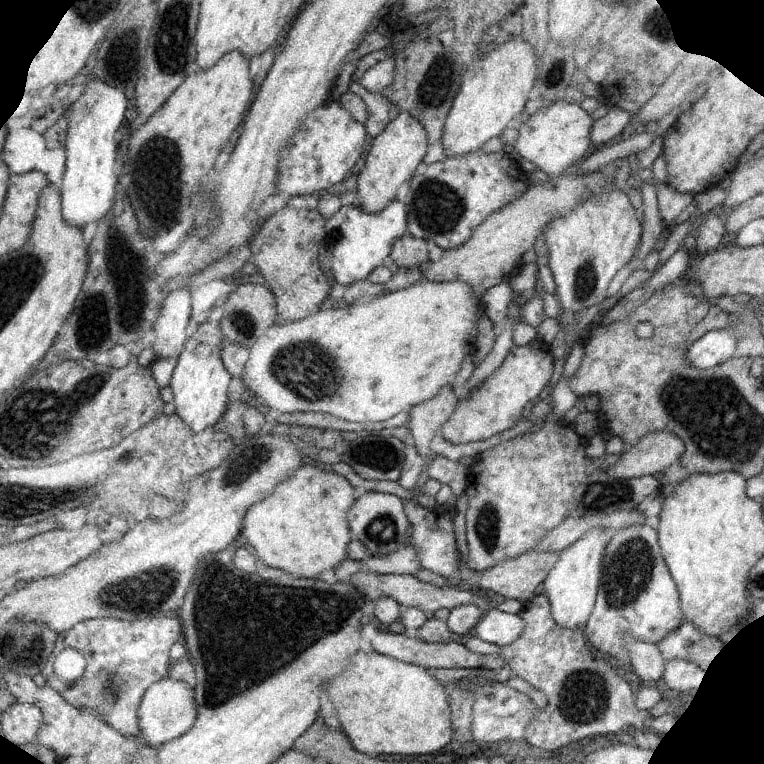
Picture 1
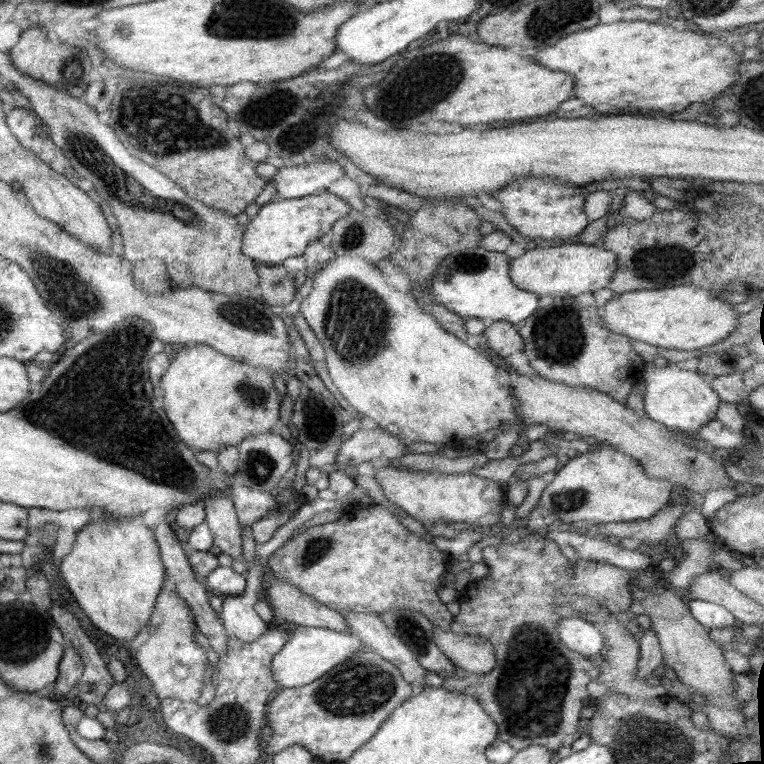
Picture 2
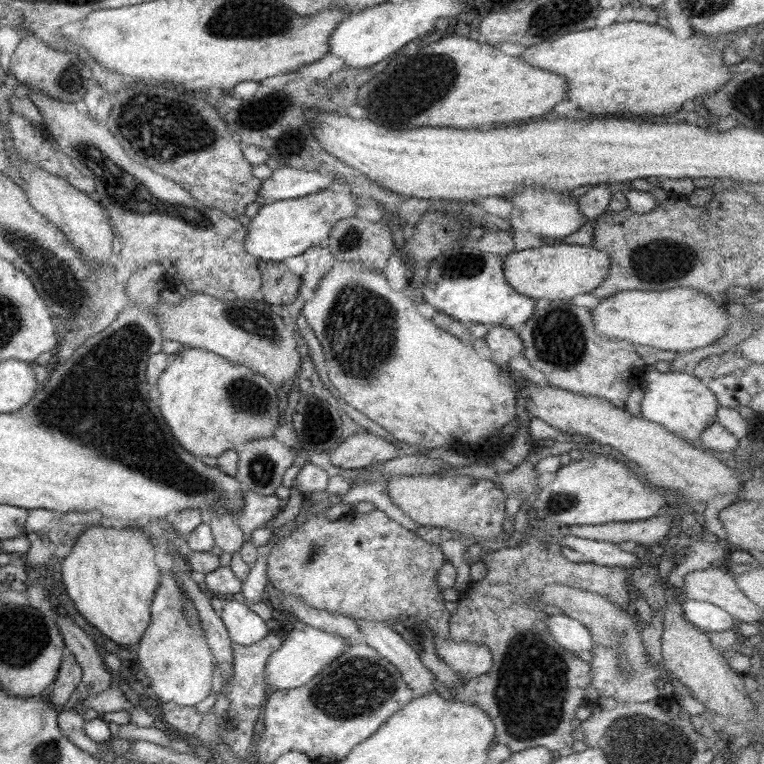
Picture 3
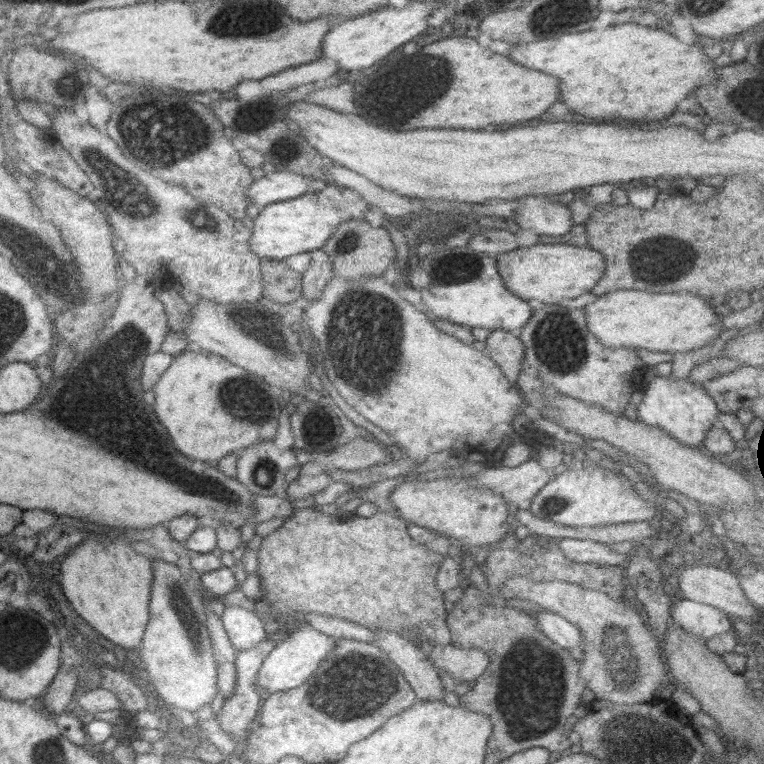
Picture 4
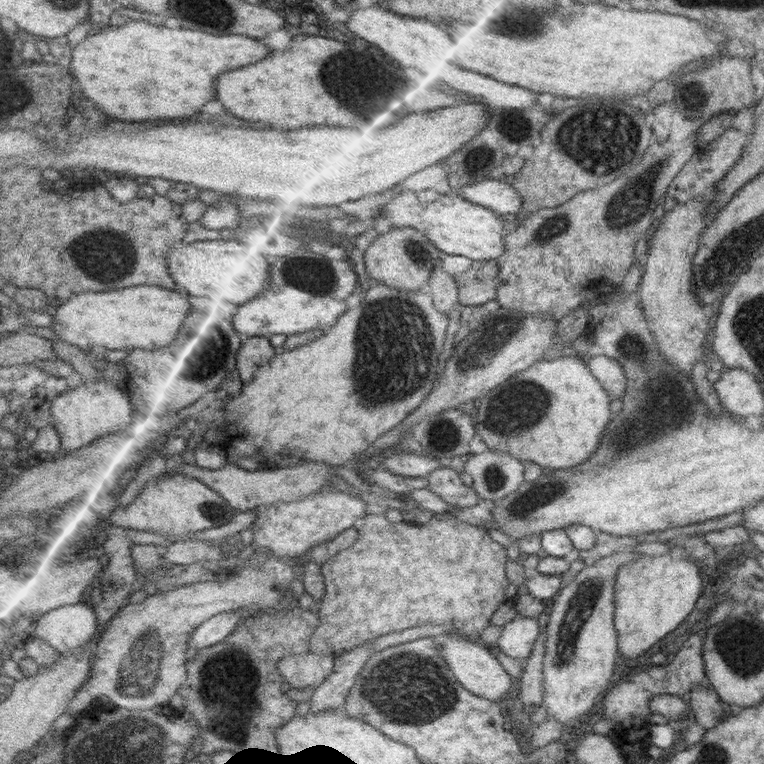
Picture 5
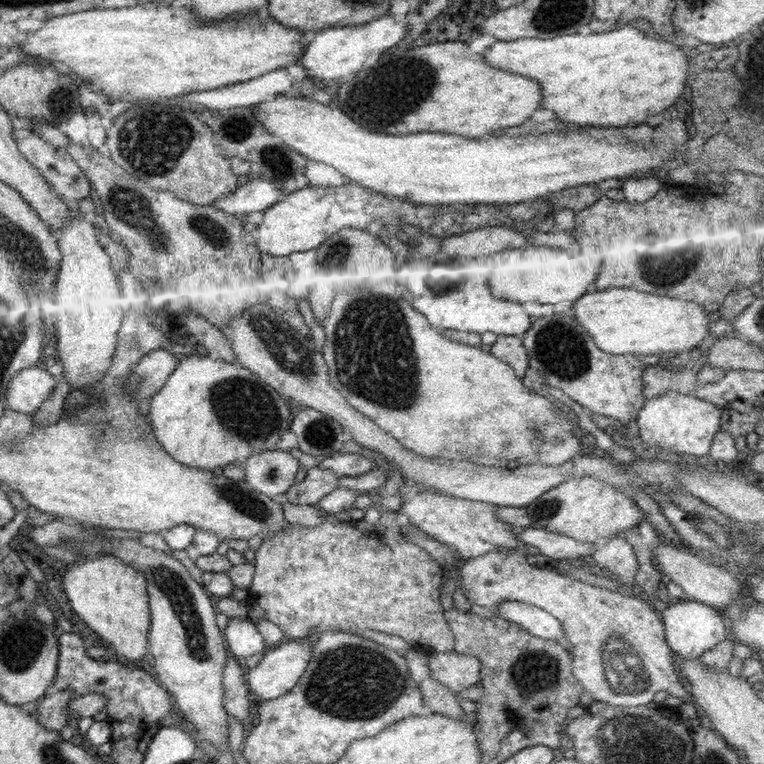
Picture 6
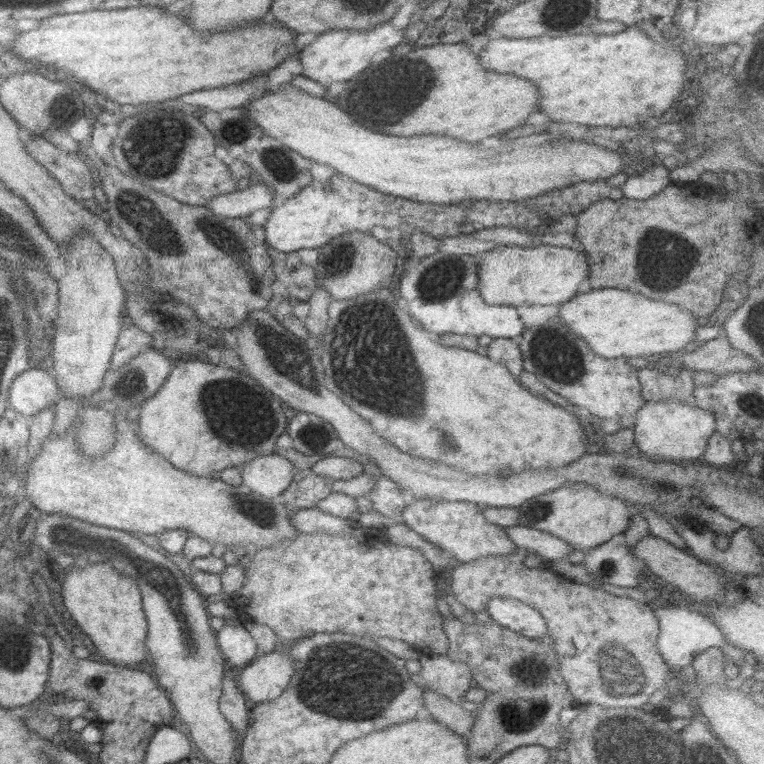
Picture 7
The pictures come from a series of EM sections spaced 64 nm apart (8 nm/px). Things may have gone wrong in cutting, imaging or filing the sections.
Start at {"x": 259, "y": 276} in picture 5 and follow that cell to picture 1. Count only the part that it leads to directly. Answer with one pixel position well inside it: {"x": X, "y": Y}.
{"x": 394, "y": 157}

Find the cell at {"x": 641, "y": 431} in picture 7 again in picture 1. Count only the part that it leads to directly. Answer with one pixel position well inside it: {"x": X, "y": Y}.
{"x": 553, "y": 140}

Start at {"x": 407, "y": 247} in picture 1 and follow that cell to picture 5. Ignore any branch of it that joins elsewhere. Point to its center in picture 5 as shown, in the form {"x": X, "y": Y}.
{"x": 257, "y": 352}

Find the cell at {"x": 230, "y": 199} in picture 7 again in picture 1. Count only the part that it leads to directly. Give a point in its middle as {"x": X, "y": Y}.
{"x": 172, "y": 327}

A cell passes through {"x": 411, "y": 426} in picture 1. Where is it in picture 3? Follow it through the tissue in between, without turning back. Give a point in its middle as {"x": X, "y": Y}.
{"x": 364, "y": 449}

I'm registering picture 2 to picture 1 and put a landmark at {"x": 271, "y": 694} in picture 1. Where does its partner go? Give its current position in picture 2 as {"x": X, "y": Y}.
{"x": 60, "y": 460}

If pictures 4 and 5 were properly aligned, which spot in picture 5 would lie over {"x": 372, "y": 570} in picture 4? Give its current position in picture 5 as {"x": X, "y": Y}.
{"x": 388, "y": 574}

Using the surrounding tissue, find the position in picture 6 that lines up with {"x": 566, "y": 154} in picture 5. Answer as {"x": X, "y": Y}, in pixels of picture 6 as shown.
{"x": 190, "y": 151}

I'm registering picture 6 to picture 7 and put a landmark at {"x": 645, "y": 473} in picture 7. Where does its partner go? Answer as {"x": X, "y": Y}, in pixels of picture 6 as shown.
{"x": 649, "y": 472}

